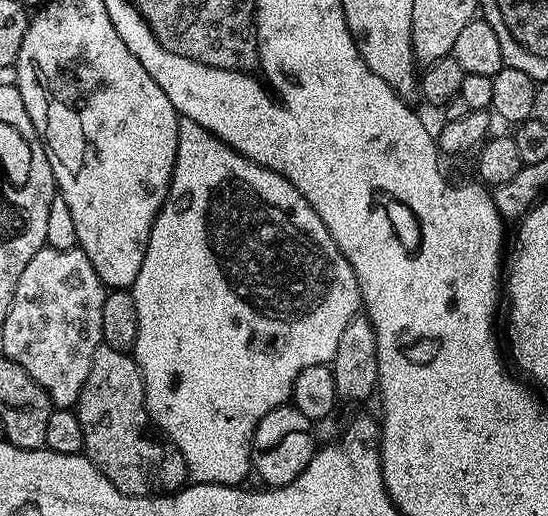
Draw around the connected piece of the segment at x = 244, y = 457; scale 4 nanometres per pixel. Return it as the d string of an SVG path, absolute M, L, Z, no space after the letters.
M180 119L179 122L179 145L171 189L167 192L167 200L151 231L145 250L145 262L141 262L141 274L137 274L129 291L133 294L133 302L137 302L137 342L133 355L143 375L147 415L150 423L168 440L173 441L177 450L181 450L188 477L196 484L239 486L244 483L247 472L249 476L252 471L251 443L261 418L265 418L269 410L284 407L290 401L297 374L301 374L305 366L330 365L333 354L337 354L337 342L341 342L345 326L349 326L349 322L361 308L359 283L353 266L345 258L345 254L341 254L325 222L317 218L317 210L309 206L301 190L297 190L293 182L269 170L264 164L253 162L240 152L234 152L224 140L218 140L209 130L197 126L197 122L185 119Z

